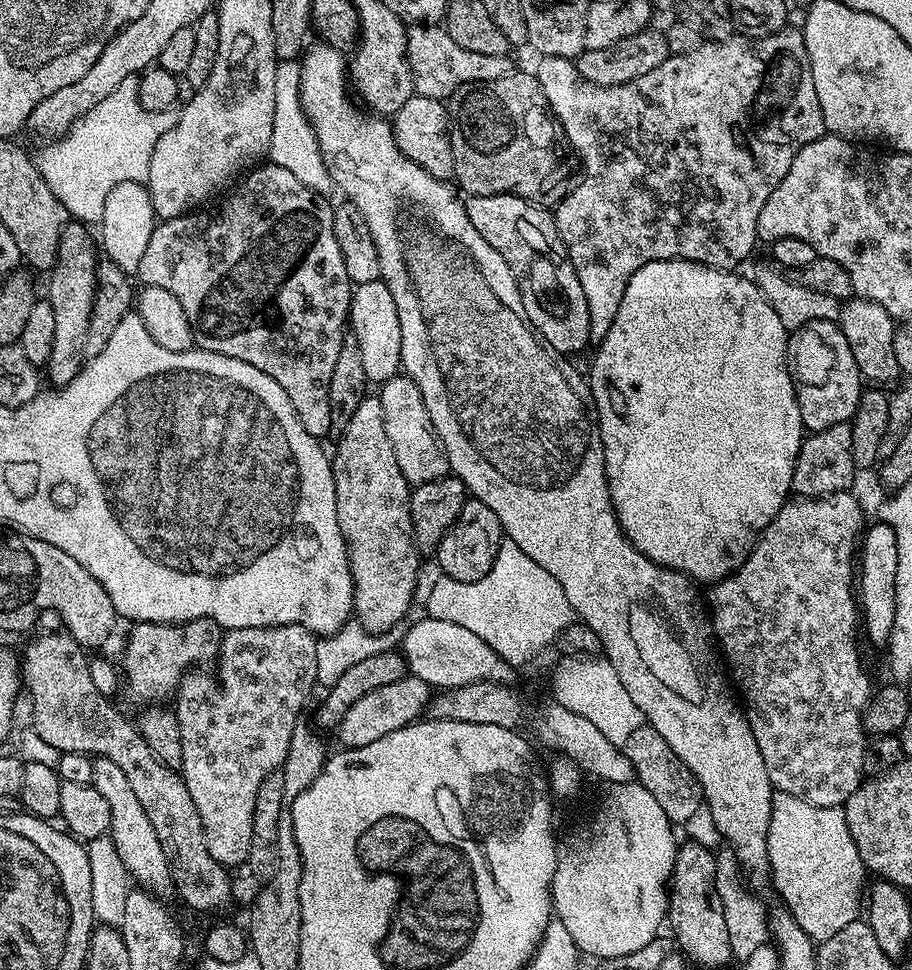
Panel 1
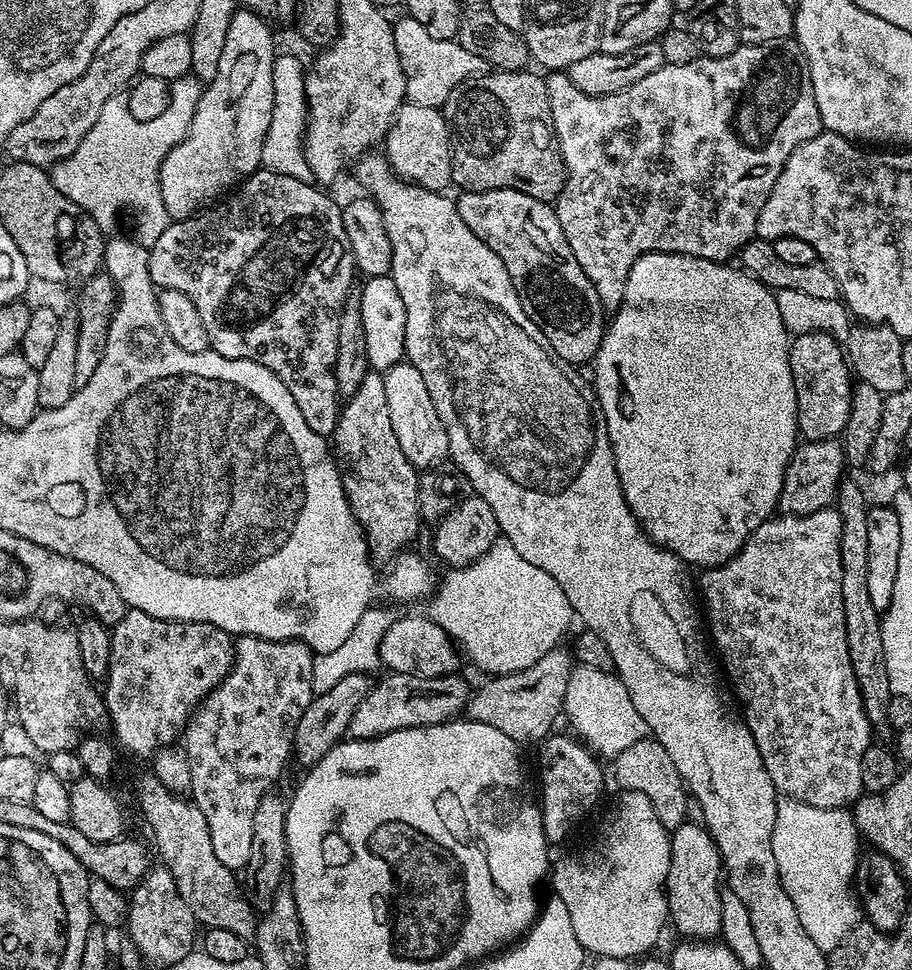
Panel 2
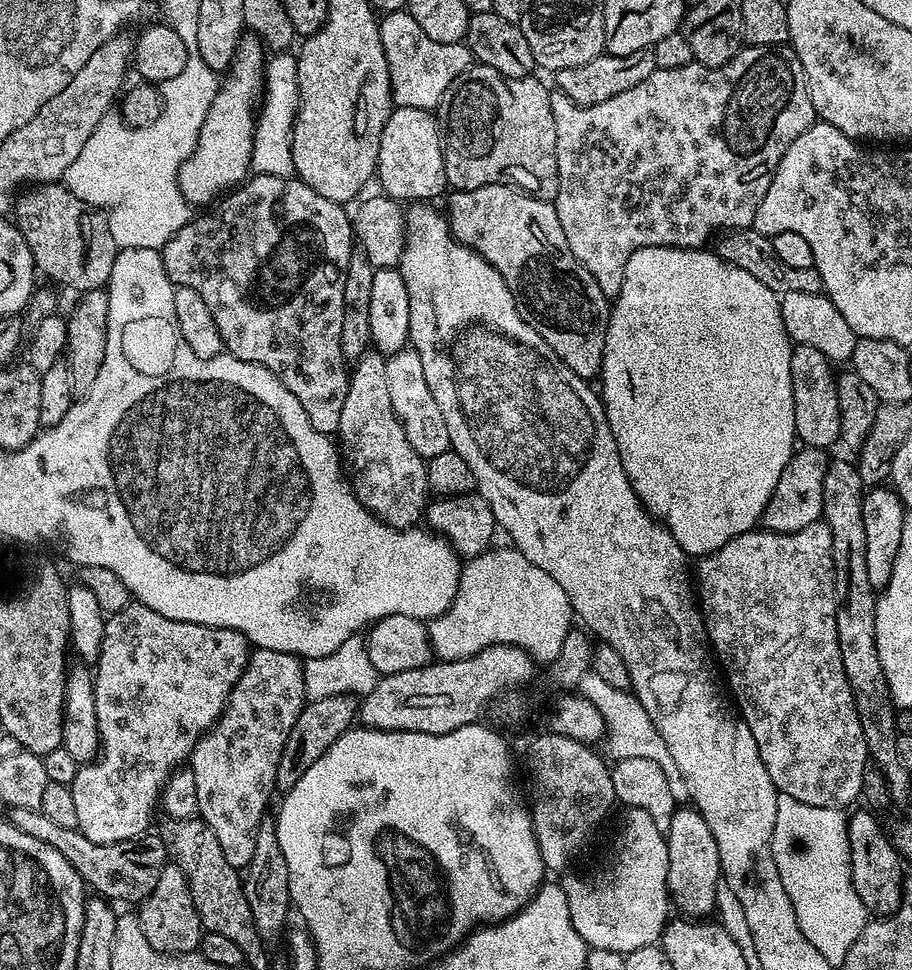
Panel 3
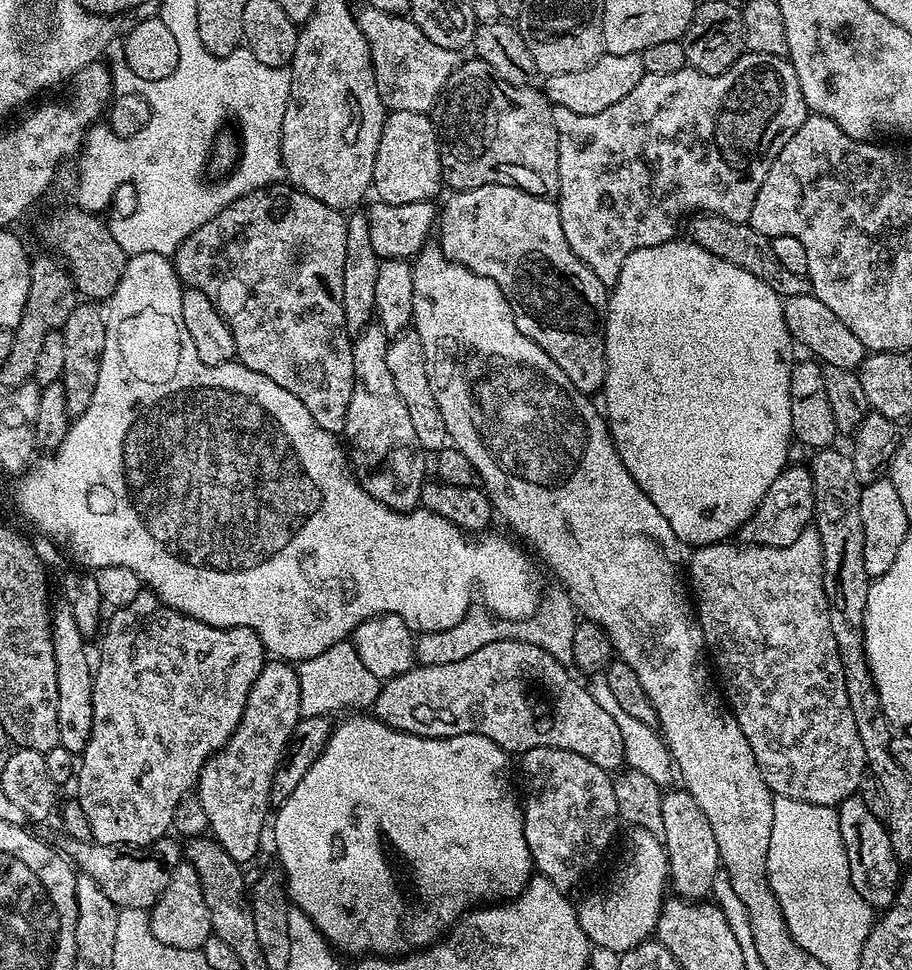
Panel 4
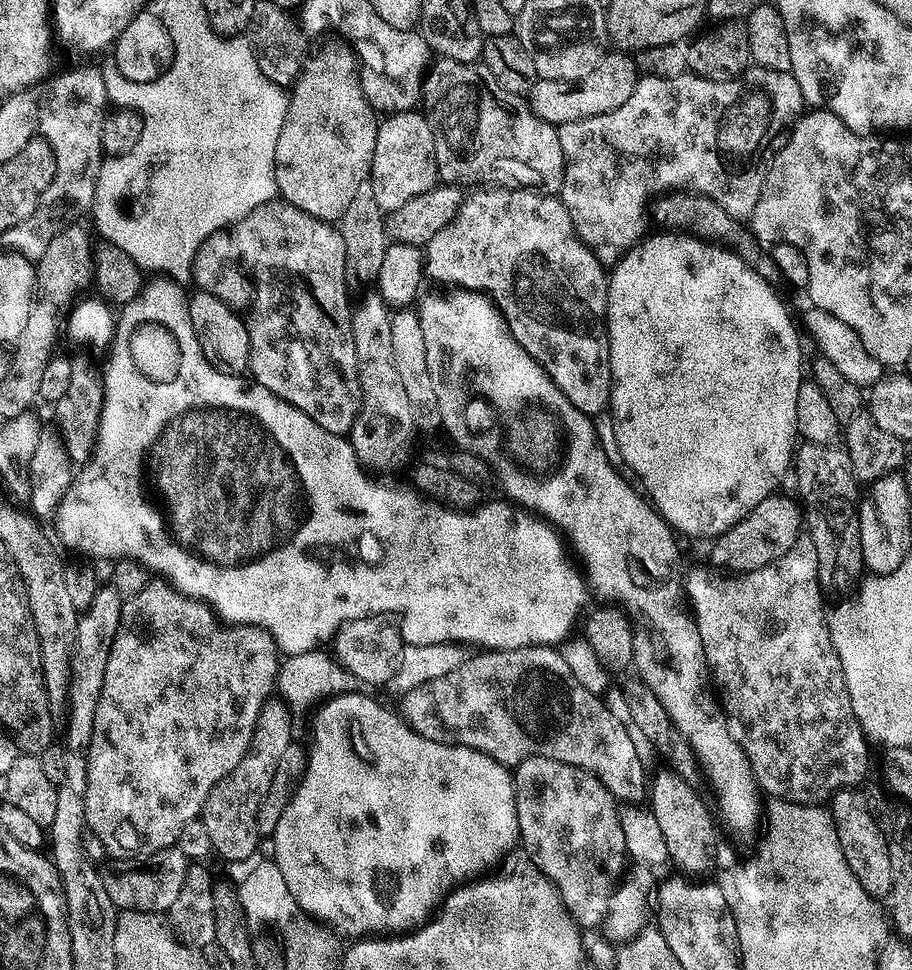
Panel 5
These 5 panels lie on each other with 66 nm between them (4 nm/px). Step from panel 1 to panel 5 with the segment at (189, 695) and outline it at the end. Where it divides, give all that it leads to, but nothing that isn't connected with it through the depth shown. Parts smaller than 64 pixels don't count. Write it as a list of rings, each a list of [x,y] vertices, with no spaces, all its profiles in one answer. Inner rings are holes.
[[[269,698],[261,706],[252,744],[241,761],[234,766],[228,776],[223,776],[210,790],[204,803],[202,819],[206,834],[210,834],[212,851],[224,860],[248,860],[262,843],[260,831],[256,828],[258,806],[266,798],[266,790],[274,778],[274,769],[283,756],[289,755],[292,744],[294,719],[288,706],[280,698]]]

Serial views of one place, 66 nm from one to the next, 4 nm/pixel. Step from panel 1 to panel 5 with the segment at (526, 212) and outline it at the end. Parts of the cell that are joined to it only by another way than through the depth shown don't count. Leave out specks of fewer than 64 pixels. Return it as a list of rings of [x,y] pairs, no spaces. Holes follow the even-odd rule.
[[[488,186],[483,190],[476,190],[473,196],[465,195],[460,201],[452,220],[430,238],[426,245],[426,272],[429,277],[442,280],[446,286],[457,286],[462,290],[479,290],[487,294],[492,303],[500,310],[500,315],[508,324],[512,336],[520,343],[522,350],[530,354],[548,372],[548,377],[574,402],[578,410],[589,414],[597,414],[609,407],[612,399],[612,375],[610,374],[610,350],[608,349],[608,326],[606,317],[608,314],[608,278],[609,273],[605,265],[600,263],[591,250],[585,244],[581,244],[576,237],[576,228],[570,222],[570,216],[566,214],[566,206],[556,196],[546,196],[543,192],[529,190],[519,186]]]

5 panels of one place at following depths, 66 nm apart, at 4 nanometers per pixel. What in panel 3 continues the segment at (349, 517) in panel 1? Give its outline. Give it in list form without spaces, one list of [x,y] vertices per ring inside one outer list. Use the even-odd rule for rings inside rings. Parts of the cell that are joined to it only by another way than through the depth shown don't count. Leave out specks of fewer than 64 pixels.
[[[364,352],[351,367],[346,402],[342,406],[338,451],[352,493],[358,497],[363,508],[370,510],[377,520],[391,528],[414,528],[421,523],[424,509],[430,500],[428,466],[414,450],[414,446],[410,446],[406,430],[402,430],[402,422],[398,422],[398,414],[394,414],[394,402],[390,402],[390,389],[386,383],[386,357],[383,352]]]

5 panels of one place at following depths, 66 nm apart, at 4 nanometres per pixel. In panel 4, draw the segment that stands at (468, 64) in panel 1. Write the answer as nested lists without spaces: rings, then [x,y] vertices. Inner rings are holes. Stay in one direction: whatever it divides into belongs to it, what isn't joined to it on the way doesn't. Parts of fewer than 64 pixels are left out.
[[[361,7],[355,13],[358,26],[370,46],[372,69],[378,94],[388,112],[431,113],[437,107],[440,94],[450,74],[460,67],[461,53],[434,46],[422,30],[407,15]]]

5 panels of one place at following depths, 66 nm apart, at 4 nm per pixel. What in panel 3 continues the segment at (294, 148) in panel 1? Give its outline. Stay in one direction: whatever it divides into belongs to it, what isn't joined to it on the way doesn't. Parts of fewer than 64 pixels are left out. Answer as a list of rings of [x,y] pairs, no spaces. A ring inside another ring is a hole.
[[[284,50],[273,56],[276,57],[267,61],[264,74],[264,94],[256,118],[251,171],[261,176],[291,177],[296,171],[292,157],[292,127],[300,105],[296,56]]]

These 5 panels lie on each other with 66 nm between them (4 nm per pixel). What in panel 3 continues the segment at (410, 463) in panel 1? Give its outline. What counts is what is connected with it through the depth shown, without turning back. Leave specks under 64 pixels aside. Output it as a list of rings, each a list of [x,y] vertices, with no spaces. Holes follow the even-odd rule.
[[[409,346],[387,357],[386,383],[390,389],[390,402],[394,402],[394,414],[398,414],[398,422],[402,422],[402,430],[406,430],[407,441],[420,457],[427,462],[449,451],[452,447],[450,430],[446,430],[442,409],[438,407],[438,402],[434,402],[430,386],[426,386],[426,374],[422,371],[422,358],[418,358],[418,350]]]

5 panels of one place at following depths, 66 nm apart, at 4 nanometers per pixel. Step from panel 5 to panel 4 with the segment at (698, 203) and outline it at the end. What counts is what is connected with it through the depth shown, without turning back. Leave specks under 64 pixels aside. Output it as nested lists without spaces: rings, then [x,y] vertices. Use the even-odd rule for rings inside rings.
[[[707,214],[693,215],[691,223],[690,238],[695,244],[710,250],[710,254],[714,254],[734,266],[742,266],[742,270],[754,274],[754,278],[762,278],[762,282],[766,282],[766,286],[770,286],[770,290],[774,290],[782,298],[809,295],[810,281],[808,277],[799,276],[791,270],[786,270],[786,266],[782,266],[782,262],[778,262],[778,257],[774,255],[771,239],[758,234],[758,230],[754,230],[751,224],[734,222],[730,218]]]

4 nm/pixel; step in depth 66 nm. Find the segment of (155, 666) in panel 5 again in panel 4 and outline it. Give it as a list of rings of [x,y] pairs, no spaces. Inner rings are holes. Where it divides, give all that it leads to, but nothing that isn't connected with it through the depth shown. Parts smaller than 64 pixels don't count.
[[[142,590],[138,594],[138,598],[134,598],[134,602],[130,602],[130,606],[122,606],[121,608],[115,609],[111,613],[112,617],[107,617],[106,627],[103,629],[102,637],[104,641],[100,644],[100,665],[97,663],[94,668],[93,680],[93,728],[92,733],[89,736],[88,747],[82,753],[78,760],[78,771],[74,777],[74,799],[82,806],[83,813],[86,814],[87,821],[90,822],[90,830],[92,831],[92,840],[97,844],[114,844],[117,846],[147,846],[154,843],[155,840],[165,839],[169,835],[170,829],[172,828],[172,819],[174,818],[174,810],[178,806],[178,802],[182,797],[189,795],[195,789],[197,782],[200,780],[200,771],[202,766],[207,760],[210,759],[215,753],[219,752],[220,749],[226,746],[226,742],[234,734],[234,730],[240,724],[240,719],[244,713],[244,707],[246,706],[246,698],[250,694],[250,686],[254,686],[254,682],[258,678],[258,674],[264,668],[266,663],[266,653],[264,650],[264,644],[258,638],[258,634],[254,630],[249,628],[216,628],[213,624],[207,624],[202,622],[198,618],[193,616],[187,616],[184,612],[175,612],[173,608],[167,608],[166,605],[158,599],[157,596],[153,596],[151,591]]]

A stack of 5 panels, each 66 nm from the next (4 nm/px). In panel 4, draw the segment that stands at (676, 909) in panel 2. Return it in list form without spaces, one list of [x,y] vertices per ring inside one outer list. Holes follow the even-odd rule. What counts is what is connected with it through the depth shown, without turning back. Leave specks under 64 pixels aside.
[[[683,790],[665,791],[660,813],[664,827],[662,843],[668,852],[671,891],[681,900],[703,901],[712,891],[714,878],[722,872],[718,842],[714,842],[710,821],[706,819],[706,814],[702,814],[702,806],[698,806],[692,795]]]

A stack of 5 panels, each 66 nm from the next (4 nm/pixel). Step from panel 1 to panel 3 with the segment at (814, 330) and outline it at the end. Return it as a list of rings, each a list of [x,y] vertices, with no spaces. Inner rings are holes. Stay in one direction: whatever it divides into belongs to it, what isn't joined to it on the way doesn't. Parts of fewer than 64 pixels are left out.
[[[798,344],[793,347],[792,357],[790,358],[790,378],[792,379],[792,393],[794,394],[794,426],[796,427],[796,439],[805,448],[822,448],[825,450],[831,449],[831,444],[834,445],[840,439],[840,411],[838,410],[838,390],[836,389],[836,376],[834,375],[833,361],[828,360],[826,354],[822,354],[822,350],[816,350],[814,346],[806,344]]]

